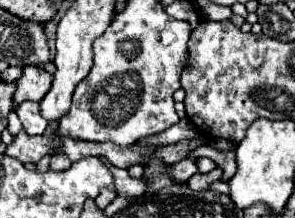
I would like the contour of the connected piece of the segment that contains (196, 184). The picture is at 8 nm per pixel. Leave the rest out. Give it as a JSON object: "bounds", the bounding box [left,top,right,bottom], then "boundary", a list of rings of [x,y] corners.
{"bounds":[188,167,222,192],"boundary":[[[216,167],[216,169],[213,169],[209,173],[194,175],[192,179],[188,180],[188,186],[193,191],[197,192],[208,190],[211,183],[220,179],[220,175],[222,175],[222,169],[220,169],[220,167]]]}

